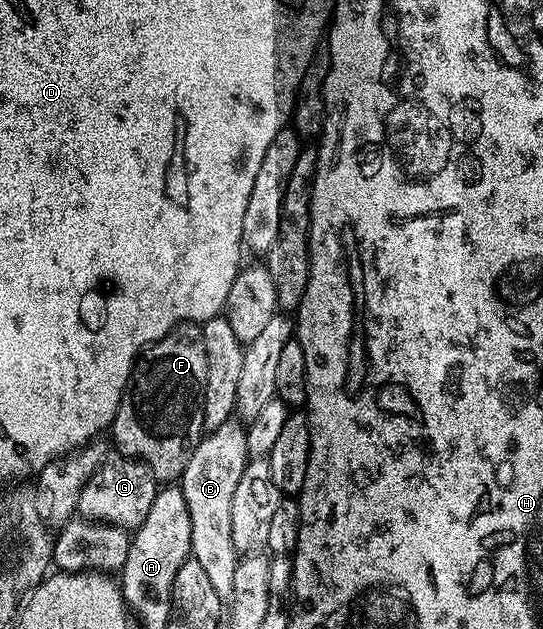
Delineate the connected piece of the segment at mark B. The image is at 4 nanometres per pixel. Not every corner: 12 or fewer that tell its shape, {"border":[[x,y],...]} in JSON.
{"border":[[231,420],[192,447],[178,480],[191,557],[222,600],[238,555],[230,507],[246,468]]}

